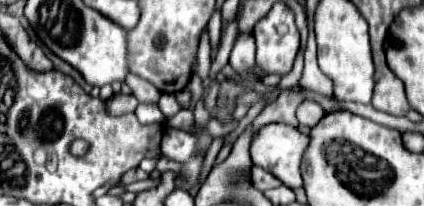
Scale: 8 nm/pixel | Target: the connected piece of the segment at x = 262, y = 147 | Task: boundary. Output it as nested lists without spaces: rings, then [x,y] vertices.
[[[288,124],[262,126],[250,144],[250,158],[254,166],[260,166],[280,178],[288,188],[300,188],[300,162],[306,150],[308,136]]]

